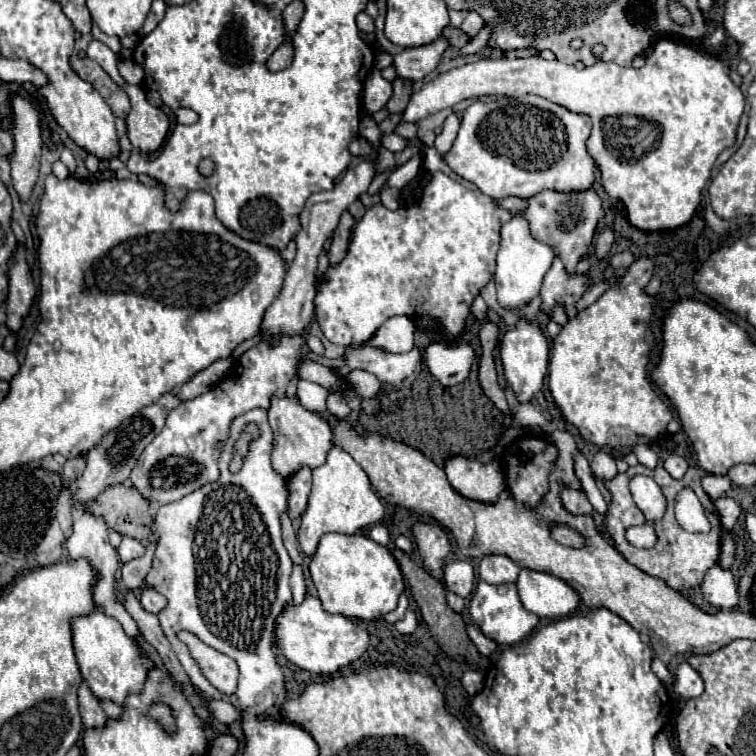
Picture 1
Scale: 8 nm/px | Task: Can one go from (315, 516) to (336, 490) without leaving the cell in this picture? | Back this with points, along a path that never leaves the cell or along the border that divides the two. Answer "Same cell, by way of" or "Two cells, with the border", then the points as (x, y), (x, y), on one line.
Same cell, by way of (320, 494)

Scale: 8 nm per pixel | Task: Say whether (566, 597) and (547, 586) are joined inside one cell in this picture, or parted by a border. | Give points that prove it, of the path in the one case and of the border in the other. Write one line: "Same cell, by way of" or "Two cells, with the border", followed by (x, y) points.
Same cell, by way of (562, 601)

